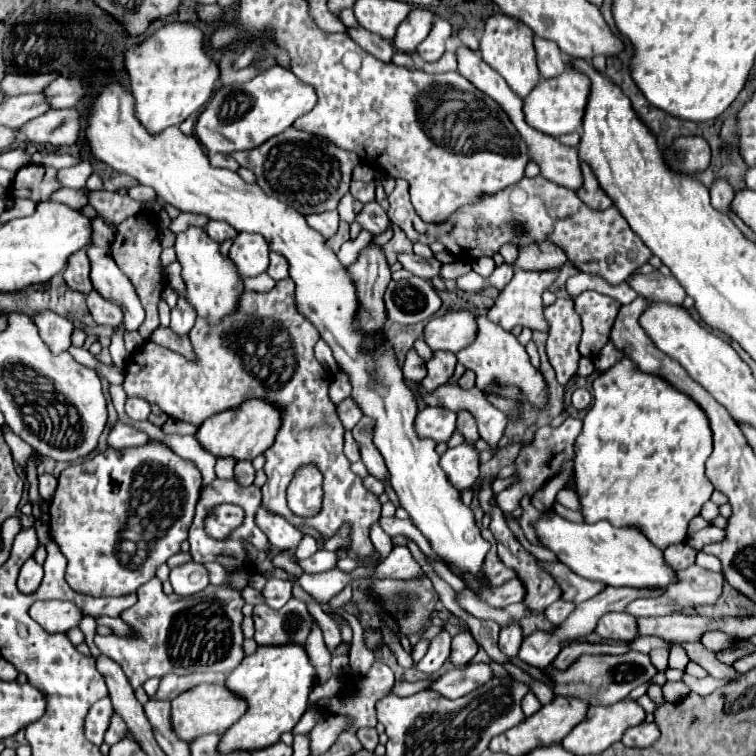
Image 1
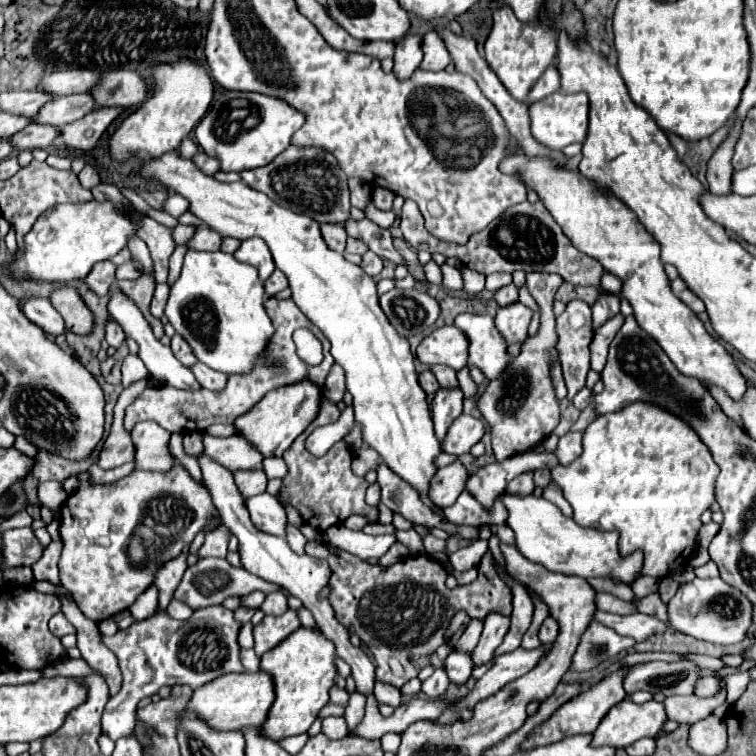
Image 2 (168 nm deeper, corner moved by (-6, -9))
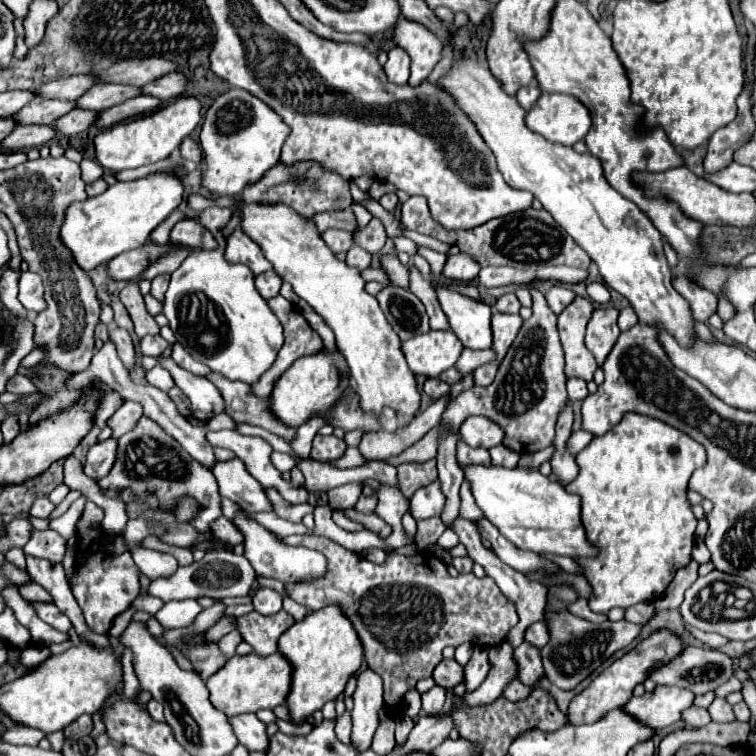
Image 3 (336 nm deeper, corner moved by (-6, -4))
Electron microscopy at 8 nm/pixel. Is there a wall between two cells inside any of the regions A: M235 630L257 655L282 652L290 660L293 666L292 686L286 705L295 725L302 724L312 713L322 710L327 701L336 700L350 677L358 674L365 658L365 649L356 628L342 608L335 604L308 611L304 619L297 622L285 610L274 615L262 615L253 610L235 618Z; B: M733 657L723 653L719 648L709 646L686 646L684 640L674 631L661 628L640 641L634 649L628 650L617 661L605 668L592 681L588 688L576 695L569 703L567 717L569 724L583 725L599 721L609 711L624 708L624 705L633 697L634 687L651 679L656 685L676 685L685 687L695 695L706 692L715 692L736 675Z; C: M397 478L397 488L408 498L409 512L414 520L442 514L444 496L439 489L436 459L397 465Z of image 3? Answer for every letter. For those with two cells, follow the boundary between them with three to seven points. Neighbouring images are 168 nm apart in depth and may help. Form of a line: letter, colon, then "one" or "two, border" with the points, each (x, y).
A: two, border (295, 624), (292, 624), (278, 638), (278, 651)
B: two, border (686, 646), (676, 658), (654, 668), (649, 673), (649, 678)
C: two, border (437, 480), (429, 485), (420, 487), (409, 500)

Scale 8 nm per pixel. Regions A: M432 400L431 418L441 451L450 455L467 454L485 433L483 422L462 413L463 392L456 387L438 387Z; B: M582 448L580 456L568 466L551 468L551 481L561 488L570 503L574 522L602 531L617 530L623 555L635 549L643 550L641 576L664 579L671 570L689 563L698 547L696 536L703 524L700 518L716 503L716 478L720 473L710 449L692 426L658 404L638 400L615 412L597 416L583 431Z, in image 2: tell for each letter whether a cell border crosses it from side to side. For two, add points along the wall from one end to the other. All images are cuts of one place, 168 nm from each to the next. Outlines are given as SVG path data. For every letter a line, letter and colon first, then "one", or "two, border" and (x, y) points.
A: two, border (462, 414), (459, 414), (449, 424), (441, 439), (441, 443)
B: one

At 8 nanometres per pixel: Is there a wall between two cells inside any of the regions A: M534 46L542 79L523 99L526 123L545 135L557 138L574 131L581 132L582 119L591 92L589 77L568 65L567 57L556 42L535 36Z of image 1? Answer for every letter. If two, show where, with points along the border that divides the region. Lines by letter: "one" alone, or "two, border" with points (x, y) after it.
A: two, border (568, 65), (560, 74), (542, 79)

